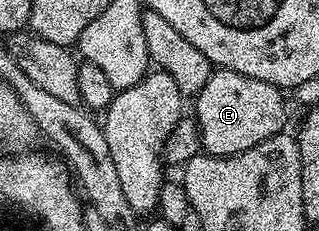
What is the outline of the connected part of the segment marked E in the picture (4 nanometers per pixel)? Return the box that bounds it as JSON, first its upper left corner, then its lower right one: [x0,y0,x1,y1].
[195,68,286,157]

